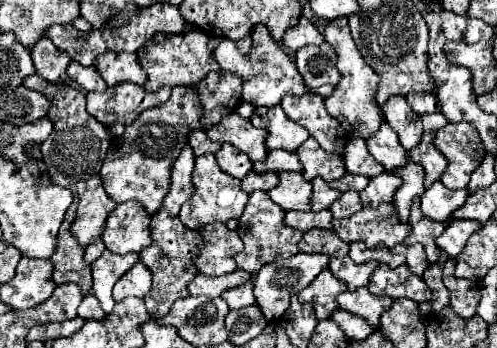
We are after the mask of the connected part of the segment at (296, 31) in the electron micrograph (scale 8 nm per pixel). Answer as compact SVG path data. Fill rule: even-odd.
M301 17L299 23L291 27L289 31L285 31L283 35L283 45L289 51L297 51L305 45L319 45L319 43L323 43L323 35L317 31L317 27L307 17Z

